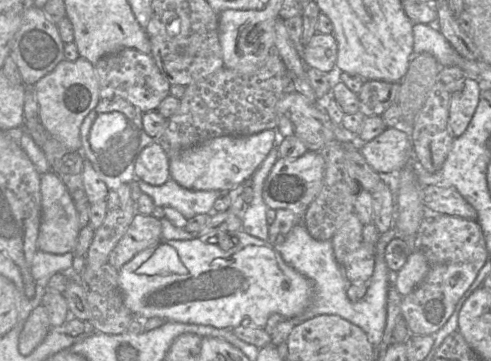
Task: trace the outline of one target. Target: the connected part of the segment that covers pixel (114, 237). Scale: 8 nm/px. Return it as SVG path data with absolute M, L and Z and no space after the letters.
M129 184L109 190L103 223L95 232L85 255L85 270L98 270L108 262L109 254L123 237L137 213Z

